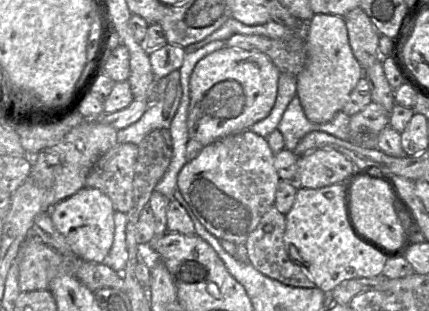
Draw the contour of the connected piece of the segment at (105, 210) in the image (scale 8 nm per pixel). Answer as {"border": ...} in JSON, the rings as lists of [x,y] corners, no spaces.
{"border":[[[83,187],[57,203],[50,210],[50,217],[76,256],[85,261],[103,263],[113,243],[114,213],[113,203],[106,194],[97,188]]]}

